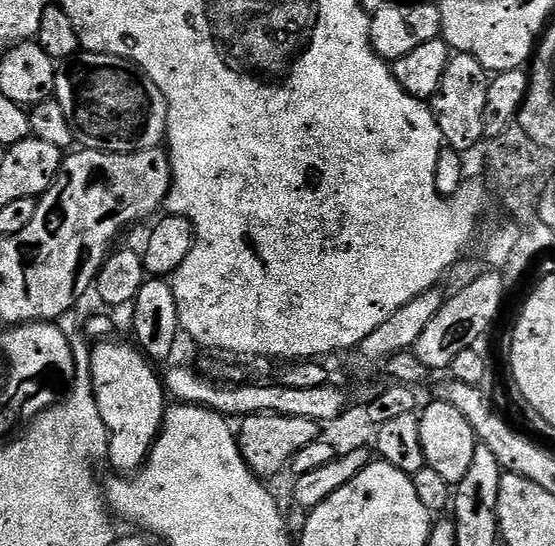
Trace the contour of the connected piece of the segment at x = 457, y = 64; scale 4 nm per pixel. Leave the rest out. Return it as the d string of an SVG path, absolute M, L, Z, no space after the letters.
M451 54L448 69L444 69L444 77L440 77L440 89L429 100L428 106L436 117L436 125L442 134L445 146L453 151L469 153L478 142L486 139L484 133L484 104L488 102L488 85L491 72L476 61L471 55Z

